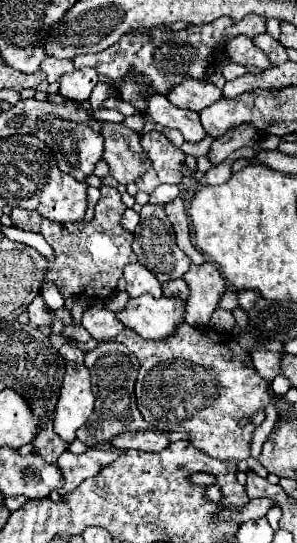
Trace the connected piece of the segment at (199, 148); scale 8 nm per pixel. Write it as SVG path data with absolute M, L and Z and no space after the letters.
M206 135L206 137L198 143L190 143L185 141L181 146L181 150L186 155L191 155L195 158L198 158L200 156L207 155L209 148L214 141L215 139L209 135Z

